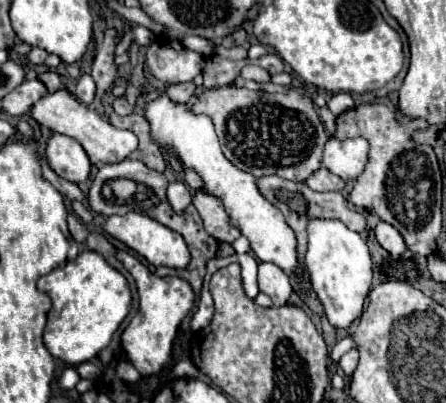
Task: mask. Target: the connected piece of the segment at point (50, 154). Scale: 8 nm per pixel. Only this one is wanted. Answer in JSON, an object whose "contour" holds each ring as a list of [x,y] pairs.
{"contour":[[[53,133],[53,137],[47,141],[45,159],[49,167],[61,177],[71,183],[81,183],[89,179],[91,173],[91,161],[85,153],[85,149],[71,137]]]}

